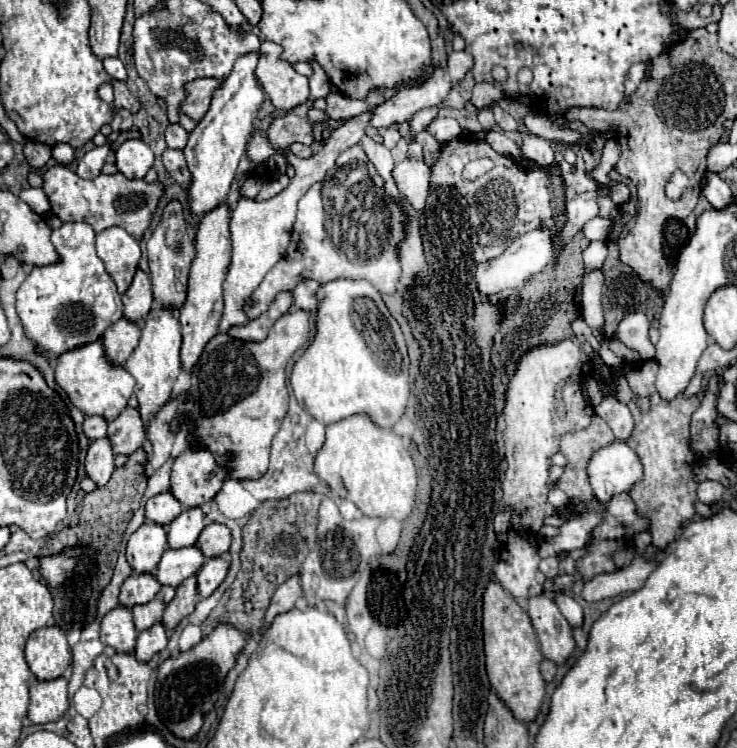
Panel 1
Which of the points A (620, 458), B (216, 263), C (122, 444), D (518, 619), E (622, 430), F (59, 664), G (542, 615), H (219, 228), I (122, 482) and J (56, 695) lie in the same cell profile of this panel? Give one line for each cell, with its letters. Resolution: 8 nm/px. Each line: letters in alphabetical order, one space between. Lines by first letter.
A
B H
C
D
E
F
G
I
J

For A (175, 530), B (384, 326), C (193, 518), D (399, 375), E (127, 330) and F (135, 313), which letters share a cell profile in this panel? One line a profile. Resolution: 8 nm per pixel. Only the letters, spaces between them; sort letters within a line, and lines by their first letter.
A C
B D
E
F

